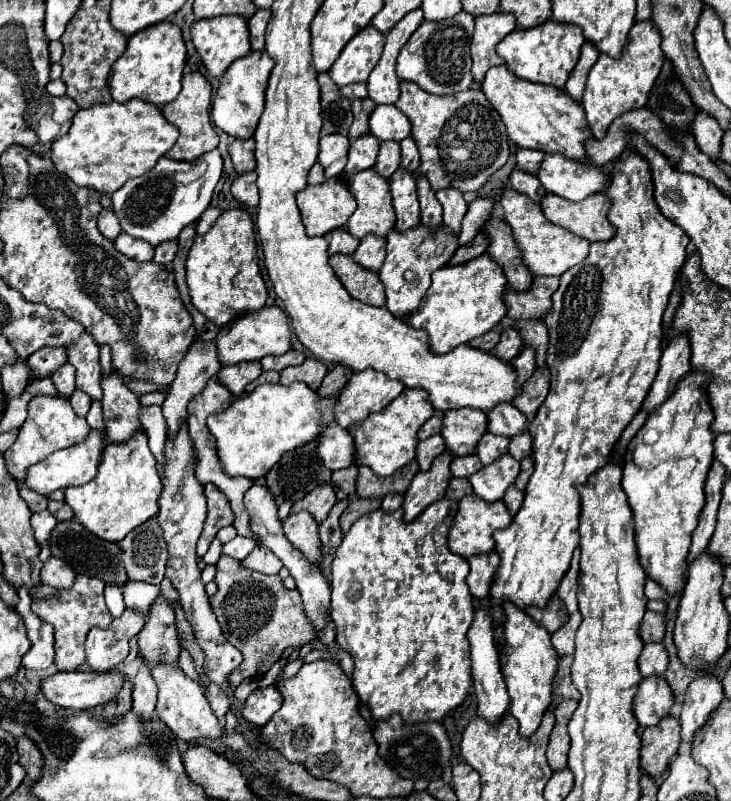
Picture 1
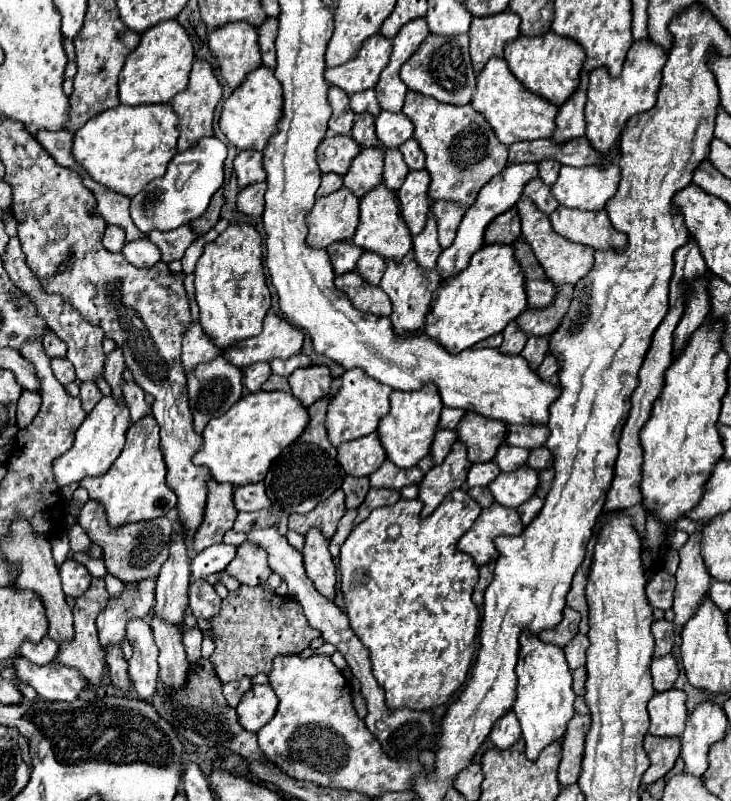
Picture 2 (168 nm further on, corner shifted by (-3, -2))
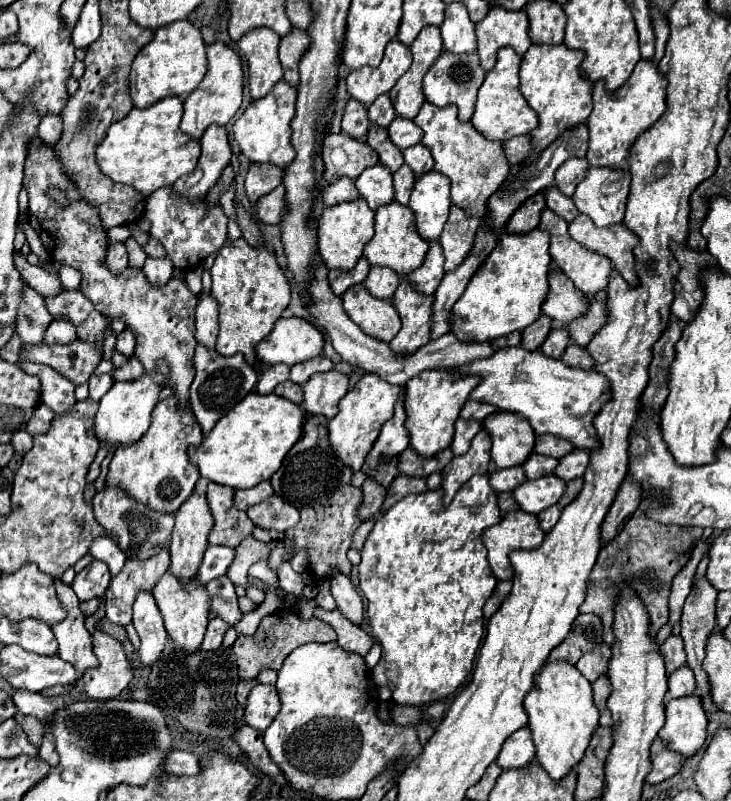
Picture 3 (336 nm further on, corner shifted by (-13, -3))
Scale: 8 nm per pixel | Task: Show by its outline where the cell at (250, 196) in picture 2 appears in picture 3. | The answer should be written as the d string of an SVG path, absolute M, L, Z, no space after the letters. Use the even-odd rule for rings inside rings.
M278 185L274 191L266 193L256 201L256 215L262 223L278 225L284 211L284 185Z

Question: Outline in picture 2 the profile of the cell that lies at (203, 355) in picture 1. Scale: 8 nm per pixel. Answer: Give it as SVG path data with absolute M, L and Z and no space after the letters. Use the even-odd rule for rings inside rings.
M192 322L184 334L182 342L182 364L186 372L190 372L198 362L210 362L220 354L214 342L206 336L200 322Z

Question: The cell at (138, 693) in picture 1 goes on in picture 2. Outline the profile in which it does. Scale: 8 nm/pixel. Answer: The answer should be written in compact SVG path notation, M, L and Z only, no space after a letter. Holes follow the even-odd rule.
M132 618L126 626L126 638L132 644L132 658L128 660L130 680L138 696L142 700L150 700L158 682L158 648L148 622L142 618Z

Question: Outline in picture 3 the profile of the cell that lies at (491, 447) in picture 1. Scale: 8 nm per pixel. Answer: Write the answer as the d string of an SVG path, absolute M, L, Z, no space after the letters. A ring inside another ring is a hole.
M532 453L528 457L528 461L524 461L522 469L524 469L524 473L526 473L528 479L538 479L538 477L544 477L544 475L554 473L554 467L556 465L558 465L558 461L554 457Z

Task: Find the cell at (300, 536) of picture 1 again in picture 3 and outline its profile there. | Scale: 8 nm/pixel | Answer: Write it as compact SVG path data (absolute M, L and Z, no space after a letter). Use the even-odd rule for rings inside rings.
M342 573L332 575L330 577L330 593L336 601L338 611L346 619L350 619L354 625L360 625L362 619L364 619L364 605L362 605L362 599L360 599L358 591L354 589L350 577L342 575Z

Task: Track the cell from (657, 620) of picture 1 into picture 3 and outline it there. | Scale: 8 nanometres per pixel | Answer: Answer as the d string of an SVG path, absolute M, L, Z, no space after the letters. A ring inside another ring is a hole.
M670 635L662 645L660 651L664 655L664 663L666 663L666 671L672 673L678 667L686 665L686 653L684 653L684 645L682 645L682 637L680 635Z

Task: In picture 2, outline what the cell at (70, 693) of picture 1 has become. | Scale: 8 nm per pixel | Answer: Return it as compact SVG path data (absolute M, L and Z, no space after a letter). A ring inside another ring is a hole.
M16 656L12 658L12 668L16 672L16 678L22 684L32 686L44 700L74 702L80 690L86 688L86 680L82 680L74 668L62 666L58 662L36 666L24 656Z

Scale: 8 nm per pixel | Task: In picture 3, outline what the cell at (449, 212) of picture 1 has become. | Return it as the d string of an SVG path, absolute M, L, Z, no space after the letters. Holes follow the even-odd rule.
M452 205L450 219L448 219L442 235L438 237L438 241L444 249L444 257L446 257L446 263L444 263L446 271L456 269L464 261L464 257L468 255L468 249L472 247L474 233L480 225L482 225L480 219L468 217L462 209Z

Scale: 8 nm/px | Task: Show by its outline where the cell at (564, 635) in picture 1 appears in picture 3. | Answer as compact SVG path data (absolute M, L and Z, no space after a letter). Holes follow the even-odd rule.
M600 643L600 645L596 645L596 649L592 649L592 653L584 653L584 657L580 657L576 667L592 683L592 681L596 681L598 675L606 673L610 655L612 655L610 647L606 643Z

